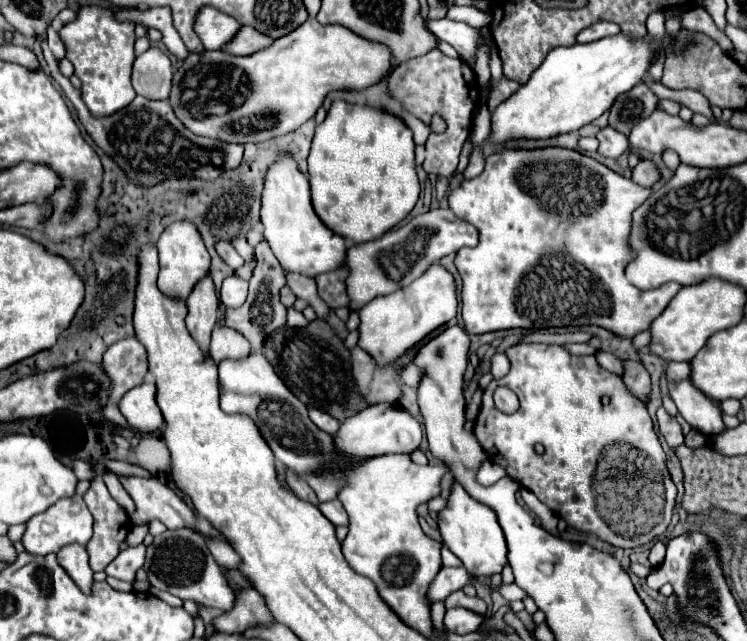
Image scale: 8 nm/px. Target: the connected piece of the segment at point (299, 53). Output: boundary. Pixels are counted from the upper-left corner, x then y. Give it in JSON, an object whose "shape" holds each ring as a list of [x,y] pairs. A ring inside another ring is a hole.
{"shape":[[[316,18],[304,22],[294,32],[274,40],[270,48],[264,48],[252,56],[234,56],[228,52],[204,52],[190,54],[184,64],[174,72],[170,104],[176,116],[198,136],[218,138],[224,142],[264,142],[274,136],[288,134],[300,128],[306,120],[314,118],[328,92],[334,90],[360,90],[368,84],[378,84],[394,70],[392,52],[384,44],[374,44],[348,32],[344,26],[322,26]]]}

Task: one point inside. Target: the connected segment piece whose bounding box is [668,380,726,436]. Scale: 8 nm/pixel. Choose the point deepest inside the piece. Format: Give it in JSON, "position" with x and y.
{"position":[699,411]}

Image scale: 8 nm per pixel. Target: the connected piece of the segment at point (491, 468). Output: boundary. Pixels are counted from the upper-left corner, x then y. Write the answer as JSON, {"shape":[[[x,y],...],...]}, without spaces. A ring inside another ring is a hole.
{"shape":[[[486,460],[482,464],[482,468],[478,470],[478,482],[484,484],[484,486],[490,486],[490,484],[496,484],[500,478],[504,478],[506,472],[504,468],[500,468],[498,464],[492,464],[492,460]]]}

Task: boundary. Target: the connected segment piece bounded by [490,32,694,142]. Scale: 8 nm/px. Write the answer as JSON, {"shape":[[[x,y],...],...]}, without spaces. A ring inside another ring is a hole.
{"shape":[[[620,32],[612,38],[602,38],[590,44],[554,48],[542,66],[530,76],[530,80],[492,112],[490,138],[494,142],[506,142],[512,138],[546,140],[580,130],[610,110],[620,94],[630,92],[636,84],[642,84],[656,56],[664,58],[668,48],[672,54],[682,54],[690,44],[694,44],[694,40],[682,40],[678,34],[664,34],[660,40],[656,40],[650,34],[644,38],[634,38]]]}

